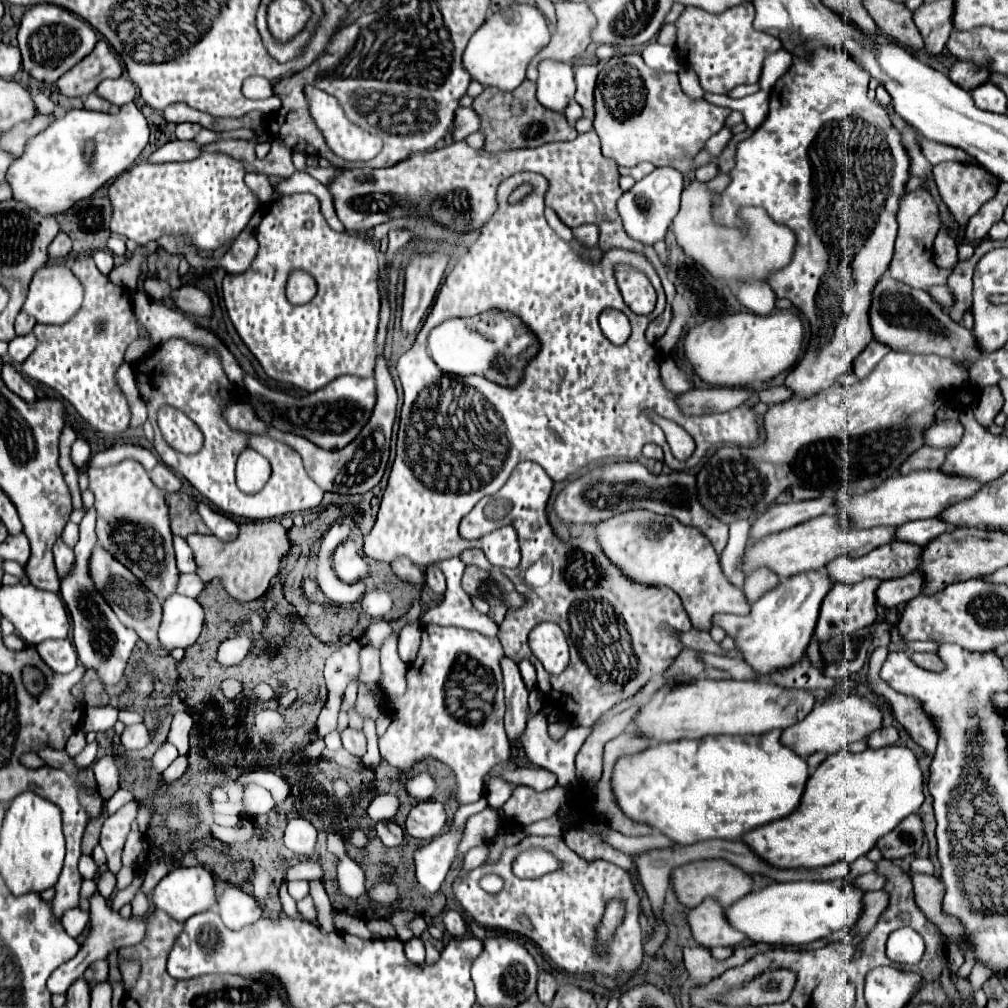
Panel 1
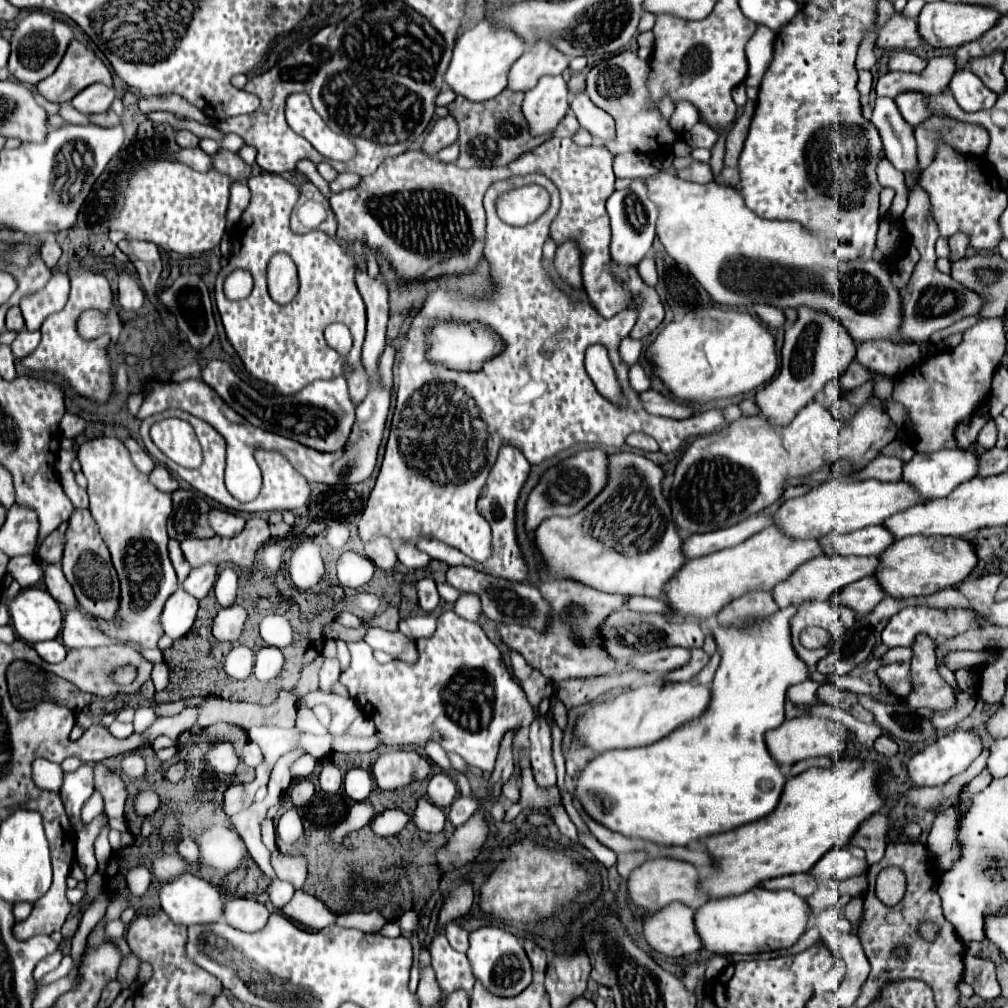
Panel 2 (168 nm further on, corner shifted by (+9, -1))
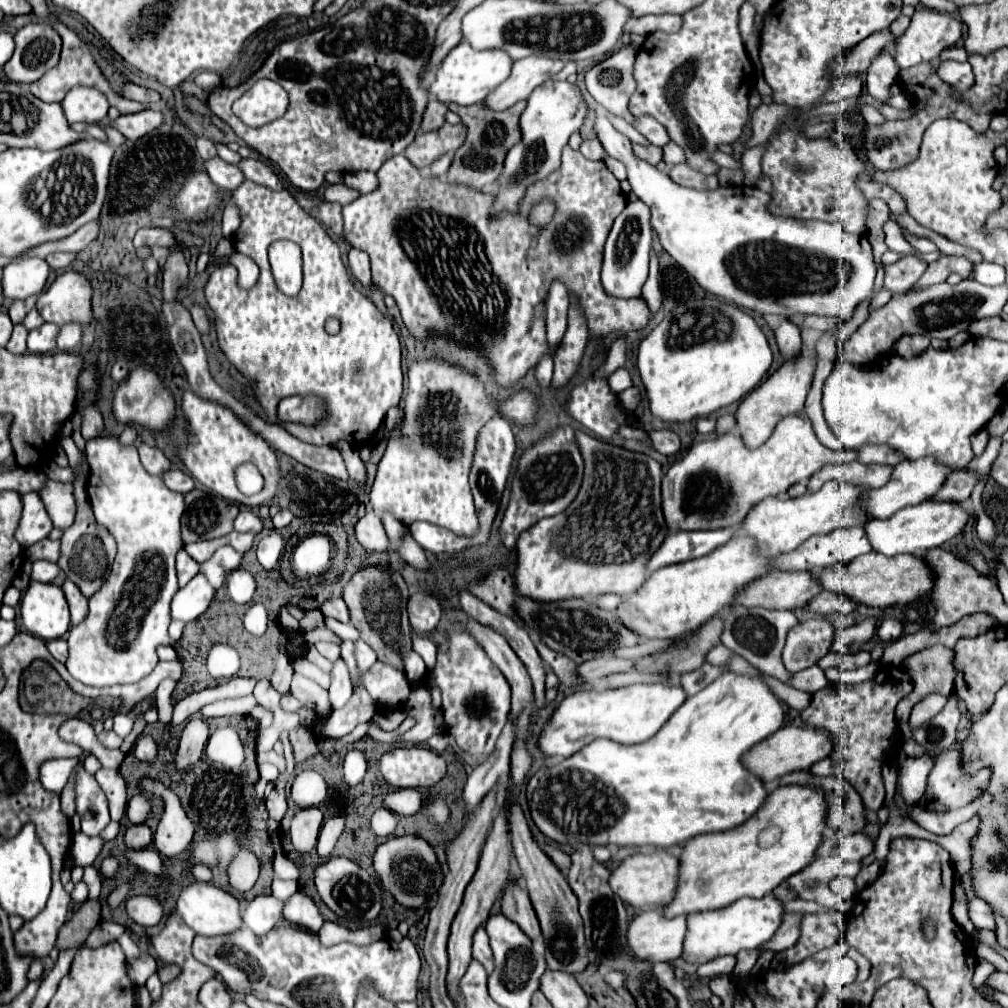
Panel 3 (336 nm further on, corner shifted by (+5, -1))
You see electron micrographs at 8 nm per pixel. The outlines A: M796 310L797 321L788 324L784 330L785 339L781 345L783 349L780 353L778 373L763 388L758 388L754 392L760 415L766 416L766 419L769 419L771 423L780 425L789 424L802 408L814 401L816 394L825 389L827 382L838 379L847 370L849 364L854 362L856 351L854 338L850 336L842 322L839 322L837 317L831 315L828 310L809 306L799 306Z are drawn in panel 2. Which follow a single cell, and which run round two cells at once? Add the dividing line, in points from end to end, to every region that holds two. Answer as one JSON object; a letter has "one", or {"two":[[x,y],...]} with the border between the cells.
{"A":"one"}

